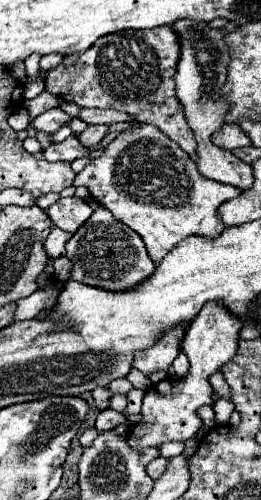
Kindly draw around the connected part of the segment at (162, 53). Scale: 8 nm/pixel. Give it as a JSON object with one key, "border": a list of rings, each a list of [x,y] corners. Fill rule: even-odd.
{"border":[[[171,26],[107,34],[85,52],[65,56],[57,68],[47,72],[45,86],[81,108],[113,108],[133,116],[139,124],[153,124],[175,140],[191,160],[197,160],[193,130],[185,122],[183,108],[175,98],[173,76],[177,72],[179,48],[179,36]]]}

